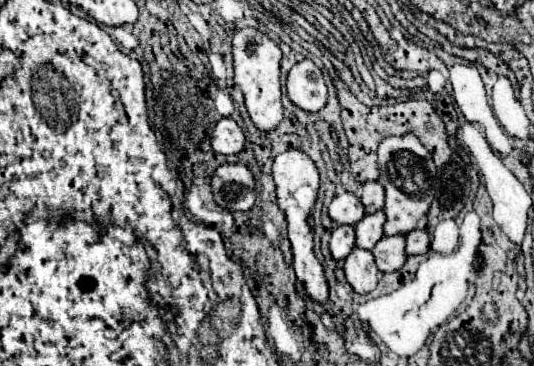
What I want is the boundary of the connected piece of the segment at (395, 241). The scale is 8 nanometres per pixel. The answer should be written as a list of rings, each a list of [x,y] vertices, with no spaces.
[[[384,236],[372,250],[378,270],[380,272],[394,272],[400,270],[406,262],[406,252],[404,252],[404,236]]]

